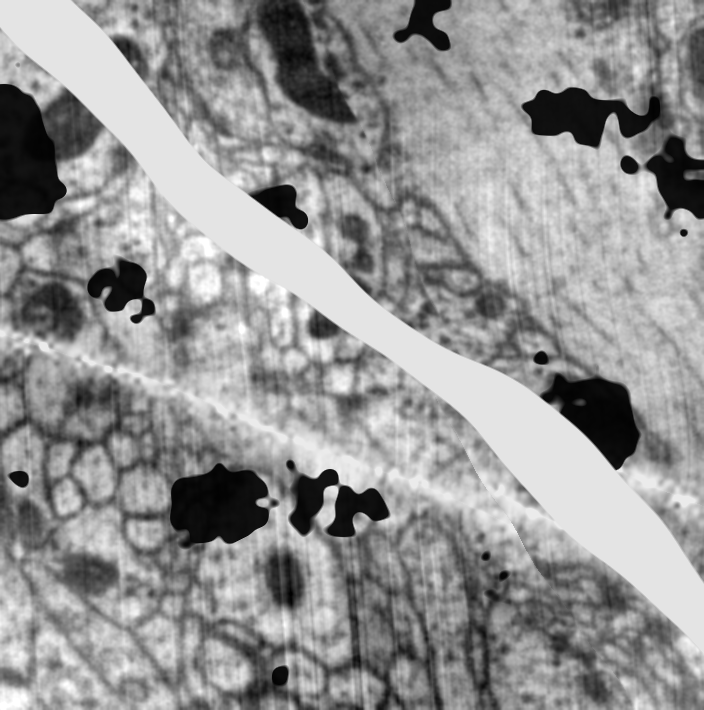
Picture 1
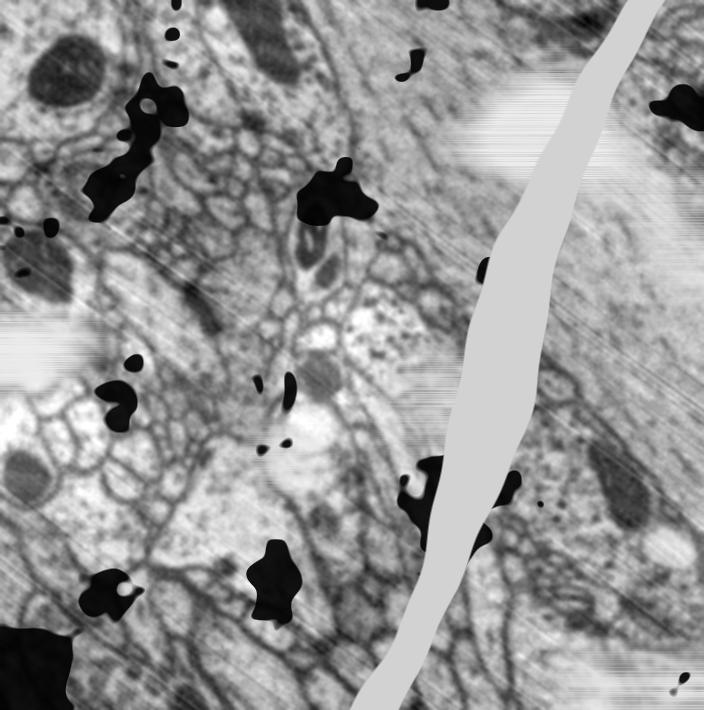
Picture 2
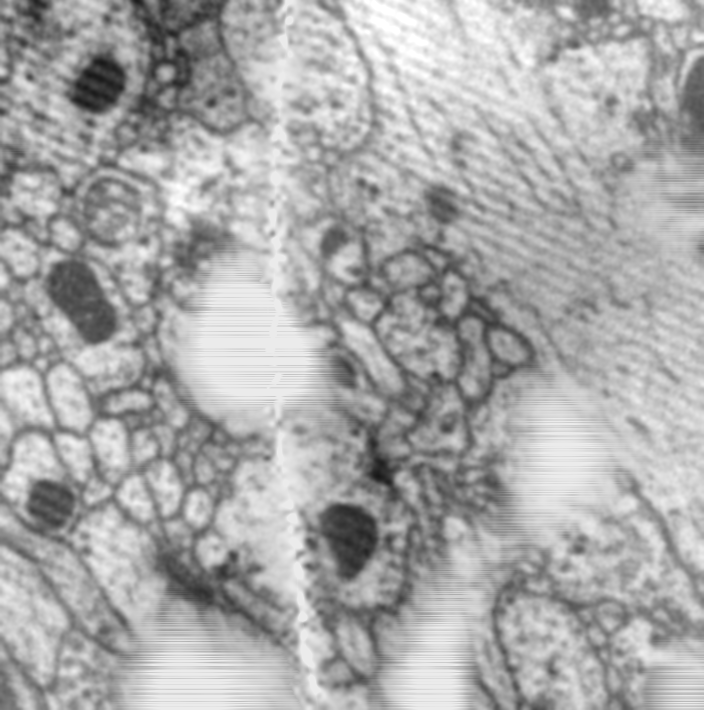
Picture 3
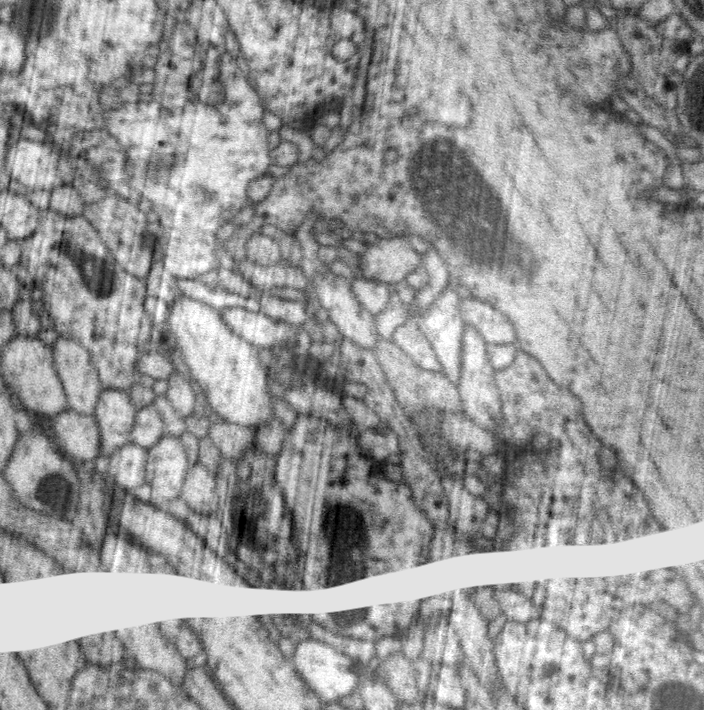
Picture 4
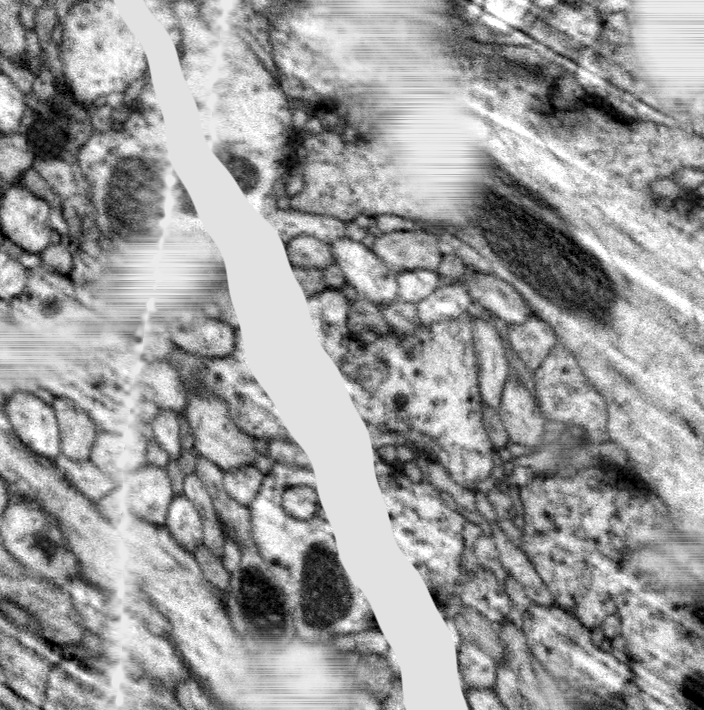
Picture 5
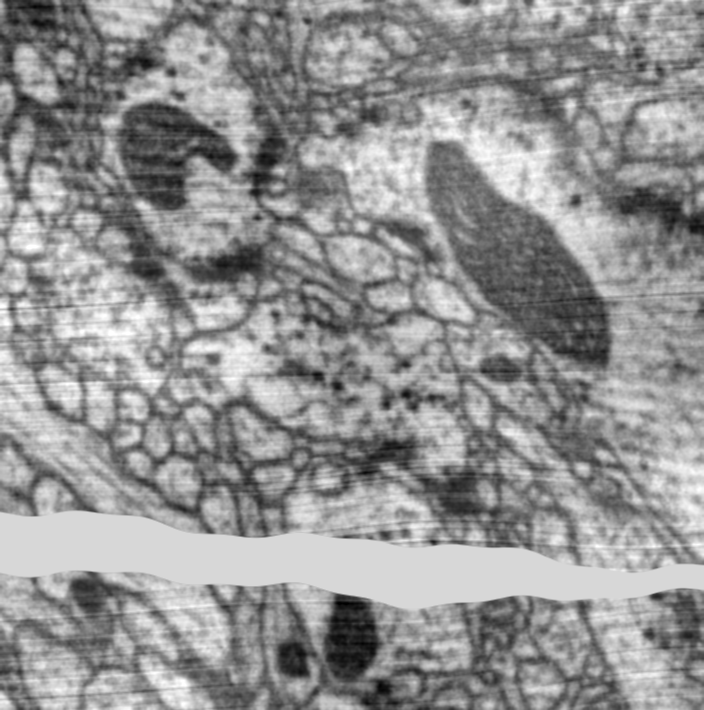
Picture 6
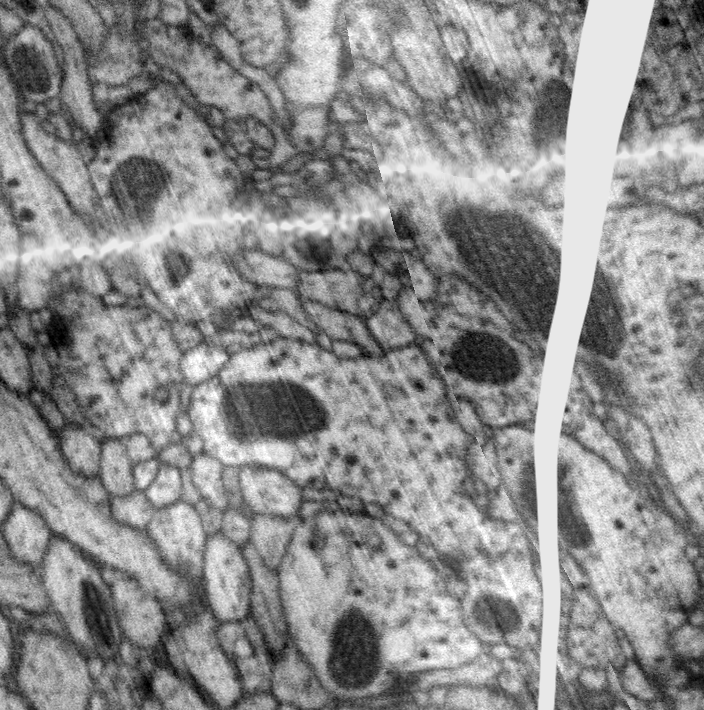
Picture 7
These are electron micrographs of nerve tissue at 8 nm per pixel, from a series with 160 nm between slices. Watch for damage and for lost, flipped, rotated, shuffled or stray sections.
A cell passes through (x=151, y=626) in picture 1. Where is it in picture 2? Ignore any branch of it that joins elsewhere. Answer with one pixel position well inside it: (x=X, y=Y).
(x=142, y=625)

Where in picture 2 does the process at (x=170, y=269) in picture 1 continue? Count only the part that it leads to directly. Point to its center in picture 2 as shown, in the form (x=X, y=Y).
(x=228, y=213)

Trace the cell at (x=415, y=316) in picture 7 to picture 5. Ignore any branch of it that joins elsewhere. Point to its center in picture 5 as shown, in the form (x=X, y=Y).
(x=502, y=299)

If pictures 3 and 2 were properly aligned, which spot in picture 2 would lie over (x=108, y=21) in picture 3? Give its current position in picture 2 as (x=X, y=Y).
(x=86, y=2)

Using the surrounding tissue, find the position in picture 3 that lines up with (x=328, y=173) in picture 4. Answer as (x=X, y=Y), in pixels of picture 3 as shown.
(x=329, y=180)

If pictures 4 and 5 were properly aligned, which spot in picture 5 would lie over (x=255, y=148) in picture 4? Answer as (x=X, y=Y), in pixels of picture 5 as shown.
(x=277, y=135)

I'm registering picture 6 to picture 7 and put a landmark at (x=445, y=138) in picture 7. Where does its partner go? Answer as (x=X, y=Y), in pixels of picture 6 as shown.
(x=485, y=122)

